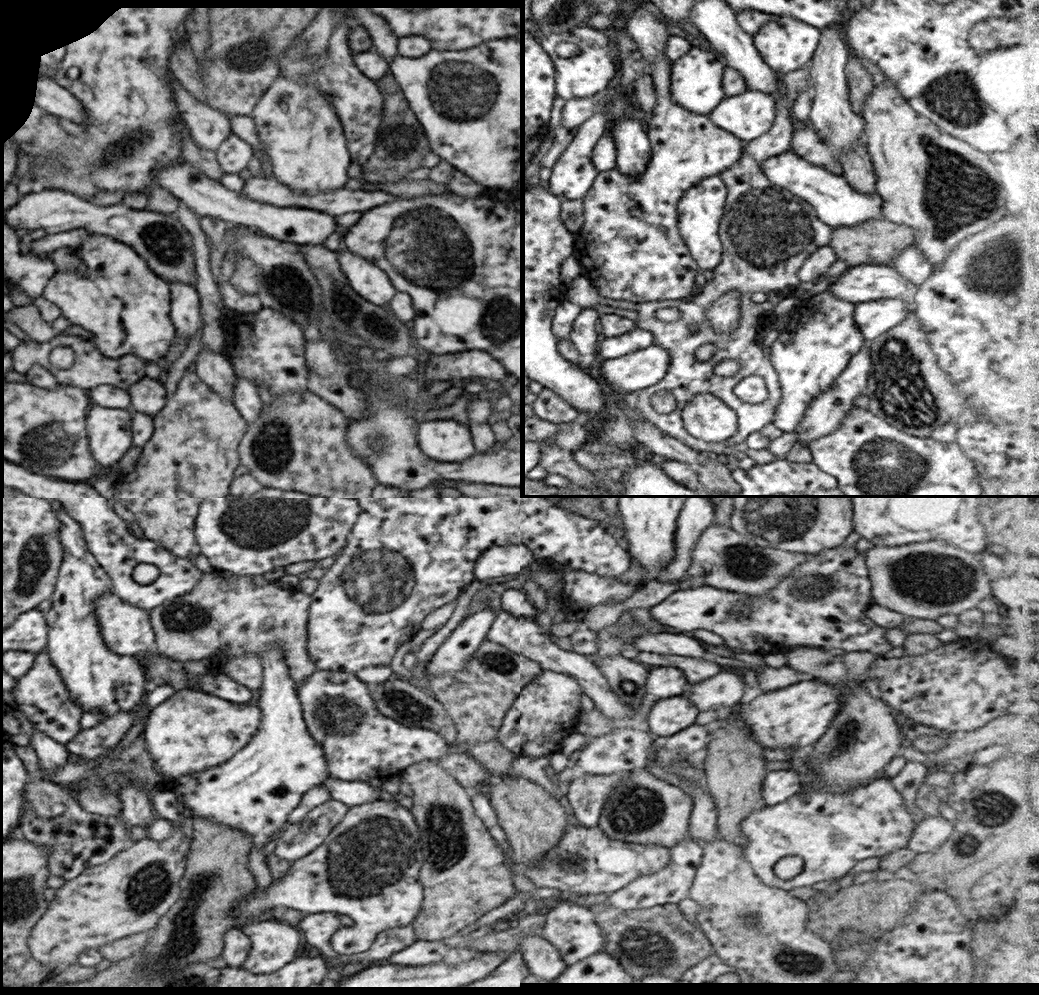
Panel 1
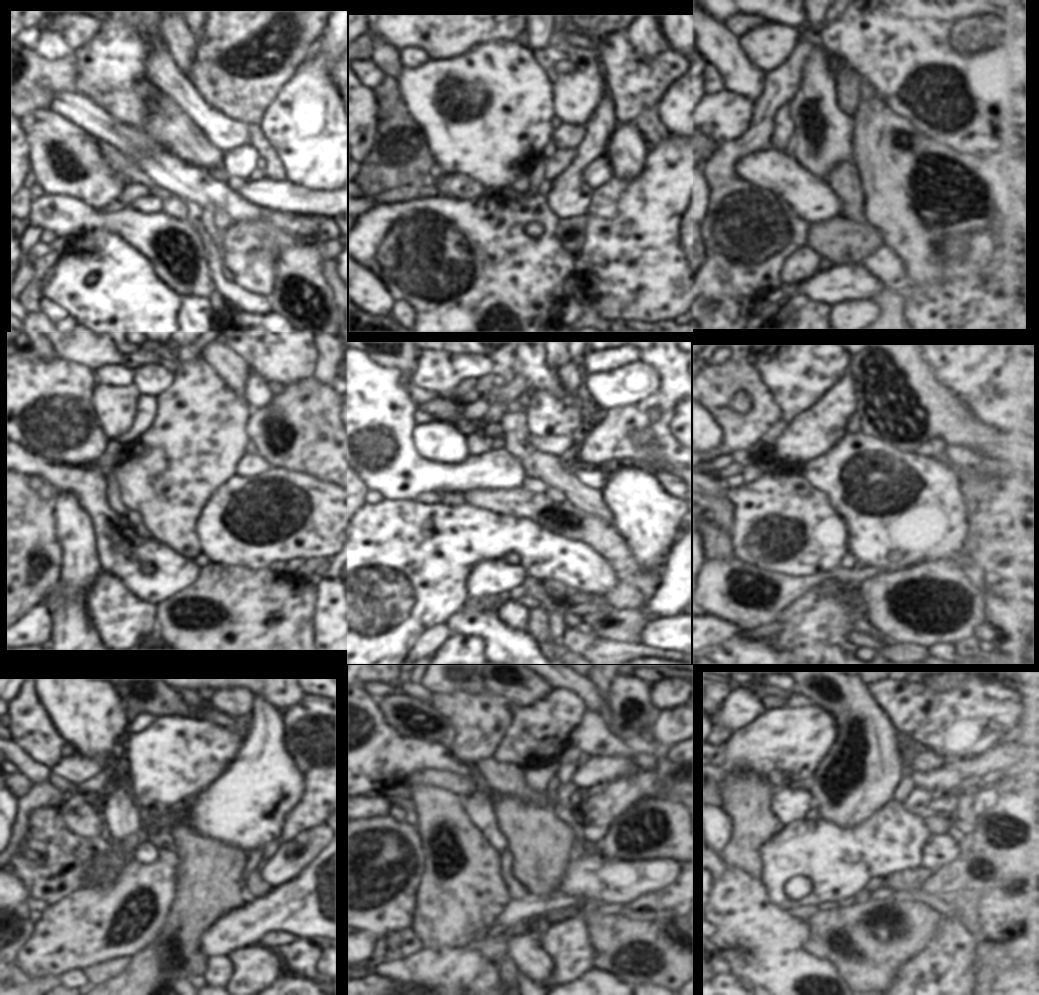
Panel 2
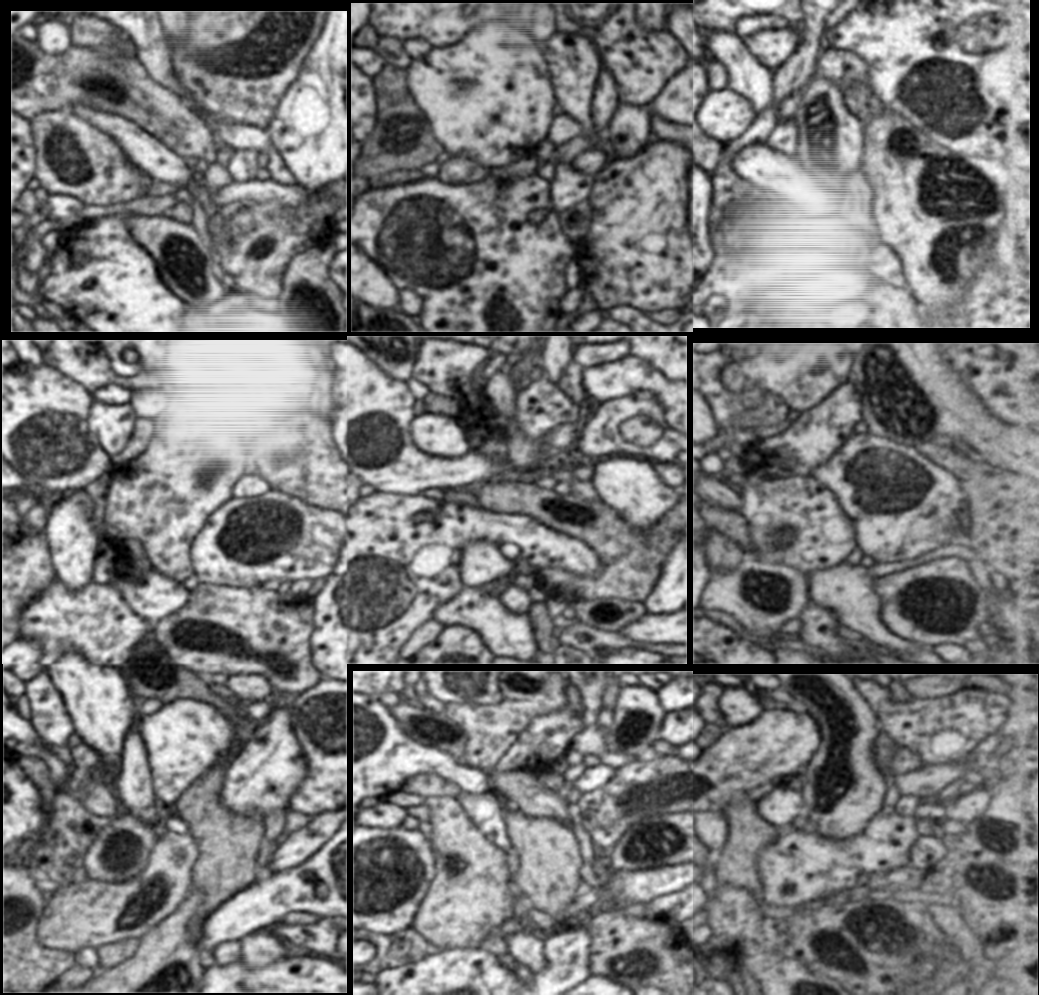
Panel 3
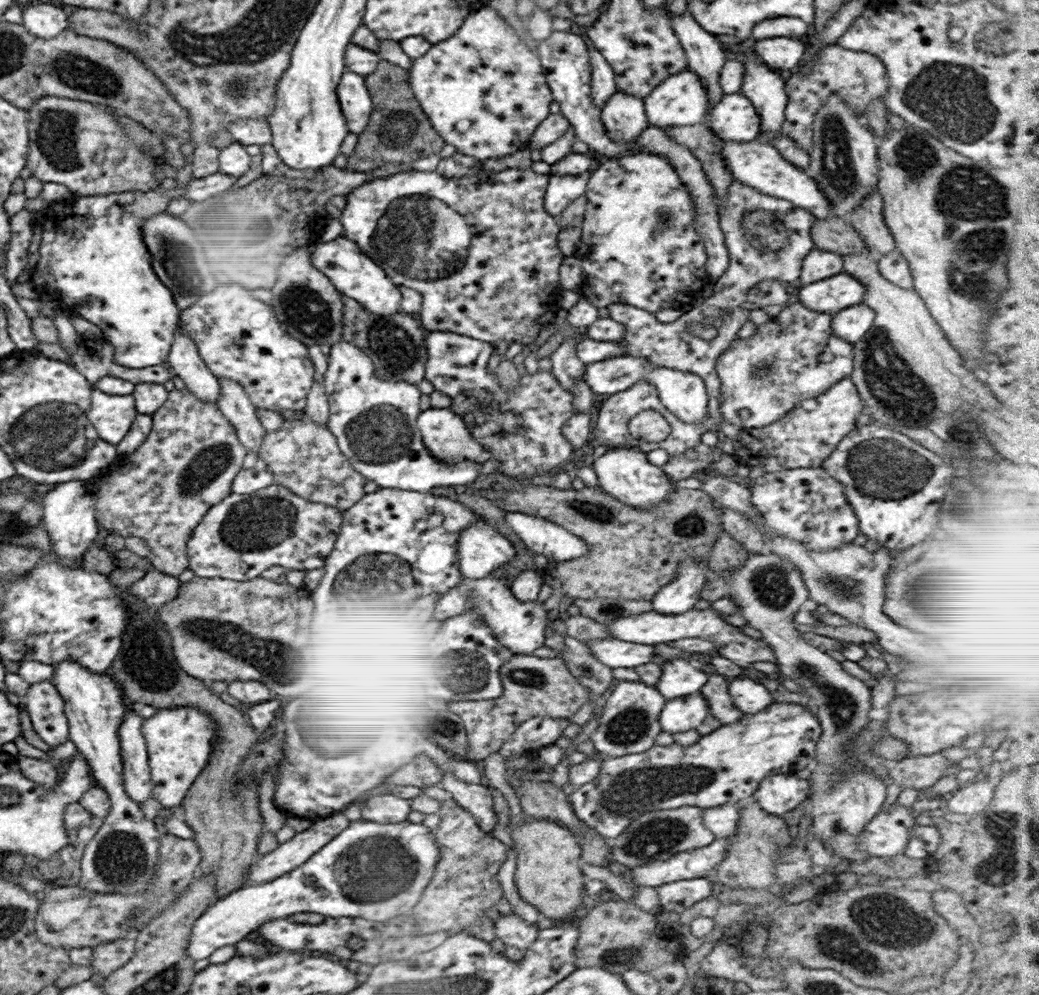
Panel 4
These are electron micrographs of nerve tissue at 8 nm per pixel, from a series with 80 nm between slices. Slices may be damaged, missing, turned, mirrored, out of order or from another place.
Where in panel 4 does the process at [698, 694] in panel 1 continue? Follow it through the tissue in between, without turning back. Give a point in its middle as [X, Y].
[750, 698]

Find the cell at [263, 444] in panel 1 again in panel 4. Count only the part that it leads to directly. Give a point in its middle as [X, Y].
[303, 456]

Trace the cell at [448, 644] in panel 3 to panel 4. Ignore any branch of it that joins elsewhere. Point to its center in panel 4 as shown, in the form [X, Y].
[462, 664]

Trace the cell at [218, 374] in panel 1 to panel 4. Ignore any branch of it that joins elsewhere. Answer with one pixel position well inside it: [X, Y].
[234, 403]

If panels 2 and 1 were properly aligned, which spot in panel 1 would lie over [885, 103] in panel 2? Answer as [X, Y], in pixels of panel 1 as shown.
[903, 103]

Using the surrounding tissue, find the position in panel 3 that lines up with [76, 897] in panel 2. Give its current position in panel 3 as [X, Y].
[89, 879]

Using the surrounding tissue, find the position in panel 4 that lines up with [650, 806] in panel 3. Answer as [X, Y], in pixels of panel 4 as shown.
[644, 798]

